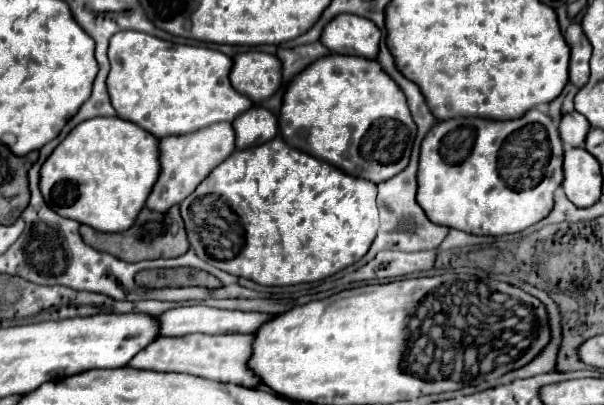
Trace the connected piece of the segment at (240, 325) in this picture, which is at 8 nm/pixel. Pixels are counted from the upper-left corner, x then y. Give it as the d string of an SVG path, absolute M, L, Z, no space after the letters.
M204 304L174 308L160 316L162 336L184 336L194 332L204 334L250 334L256 332L262 324L270 322L274 316L264 312L238 312L238 310L220 310Z

